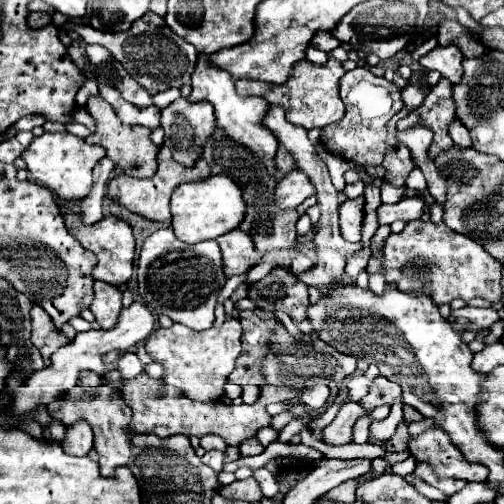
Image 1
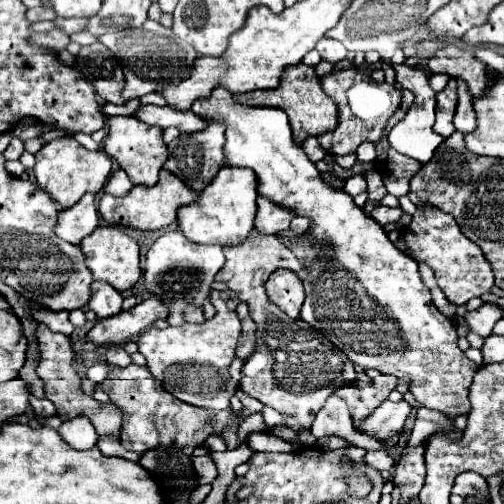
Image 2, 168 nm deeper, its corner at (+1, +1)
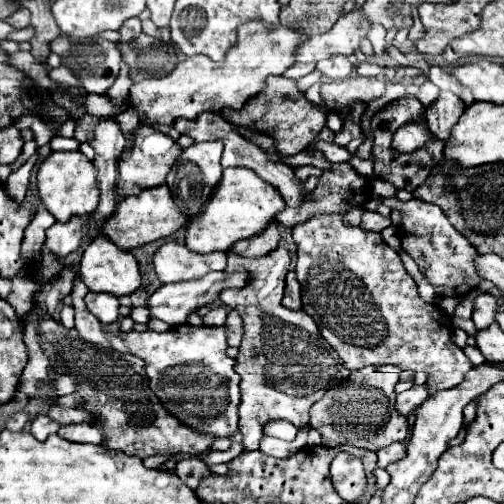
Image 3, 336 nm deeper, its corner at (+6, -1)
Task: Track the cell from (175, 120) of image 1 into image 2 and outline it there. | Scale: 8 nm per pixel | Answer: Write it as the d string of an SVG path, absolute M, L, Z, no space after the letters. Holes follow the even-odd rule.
M205 119L205 121L207 121L207 129L201 129L199 133L187 133L187 135L183 133L167 145L169 159L163 165L167 171L175 173L179 179L183 179L195 191L203 191L225 163L225 155L223 155L225 125L215 119Z

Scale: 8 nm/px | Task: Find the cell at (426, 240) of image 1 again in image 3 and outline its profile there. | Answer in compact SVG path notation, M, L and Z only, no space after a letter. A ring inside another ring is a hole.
M396 197L384 199L384 205L400 211L400 229L402 229L402 249L416 261L418 269L422 275L428 279L428 283L436 289L438 297L462 297L468 291L476 289L478 283L482 281L480 275L476 273L474 259L476 259L476 249L468 243L468 239L458 233L442 213L438 205L420 201L420 199L410 199L410 201L400 201Z

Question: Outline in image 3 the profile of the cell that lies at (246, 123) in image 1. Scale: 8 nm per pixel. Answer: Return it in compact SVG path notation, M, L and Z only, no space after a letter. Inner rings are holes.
M316 215L310 221L292 229L298 245L296 277L302 285L302 309L318 323L322 337L340 355L344 367L354 371L366 365L398 365L402 369L424 369L428 373L430 395L442 389L452 389L472 369L472 363L460 347L452 343L450 317L436 305L420 299L418 285L402 265L400 255L390 249L380 233L362 231L360 227L346 227L342 215Z

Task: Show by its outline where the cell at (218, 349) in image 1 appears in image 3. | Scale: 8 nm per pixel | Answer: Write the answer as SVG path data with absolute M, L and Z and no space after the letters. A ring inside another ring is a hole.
M182 323L170 327L164 333L156 331L128 331L124 343L130 353L142 357L146 361L146 375L150 379L150 389L160 399L160 403L174 415L182 425L194 427L210 437L230 437L238 431L238 403L240 403L240 375L234 371L234 359L226 355L226 331L224 327L194 327L190 323Z

